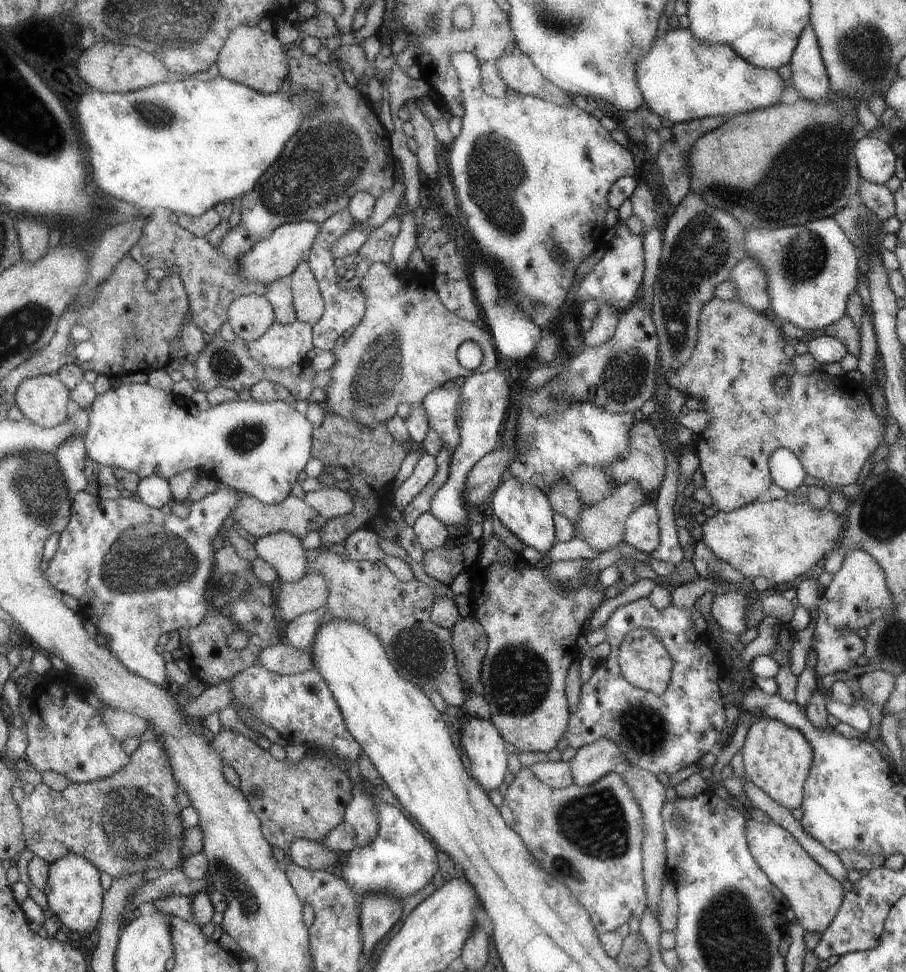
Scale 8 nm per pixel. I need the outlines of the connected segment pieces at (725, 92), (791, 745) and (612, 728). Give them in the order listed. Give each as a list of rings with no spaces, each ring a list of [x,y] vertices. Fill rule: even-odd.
[[[681,26],[658,38],[654,48],[637,64],[637,75],[644,103],[673,123],[762,110],[780,104],[784,92],[778,71],[750,64],[725,43],[701,42],[688,27]]]
[[[759,718],[748,729],[741,748],[745,775],[774,802],[791,811],[801,808],[805,780],[813,766],[813,745],[797,728],[773,718]]]
[[[649,597],[616,608],[606,621],[605,641],[610,644],[611,653],[599,661],[590,680],[582,683],[578,706],[570,716],[569,731],[564,736],[568,747],[578,750],[608,738],[625,753],[627,764],[655,775],[660,772],[674,774],[710,752],[726,726],[726,708],[718,686],[722,660],[710,650],[706,635],[694,630],[692,624],[694,622],[684,608],[672,604],[658,612]],[[638,628],[650,630],[665,644],[672,658],[670,684],[660,696],[630,684],[620,671],[620,644],[628,632]]]

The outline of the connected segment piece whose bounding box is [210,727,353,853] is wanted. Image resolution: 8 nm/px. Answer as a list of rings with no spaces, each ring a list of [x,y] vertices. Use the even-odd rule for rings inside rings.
[[[223,727],[216,736],[212,736],[210,744],[220,754],[224,764],[240,775],[241,790],[249,797],[254,812],[261,819],[266,840],[273,848],[287,853],[298,839],[321,841],[344,822],[346,808],[353,800],[353,784],[348,772],[341,771],[330,758],[319,758],[309,750],[295,764],[278,760],[252,739]],[[254,788],[258,788],[260,794],[254,794]]]

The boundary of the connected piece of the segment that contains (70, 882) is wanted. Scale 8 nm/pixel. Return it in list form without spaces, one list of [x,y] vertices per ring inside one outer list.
[[[74,853],[64,855],[51,866],[50,880],[44,889],[50,908],[70,930],[82,936],[94,932],[102,922],[107,894],[102,884],[101,868],[86,856]]]

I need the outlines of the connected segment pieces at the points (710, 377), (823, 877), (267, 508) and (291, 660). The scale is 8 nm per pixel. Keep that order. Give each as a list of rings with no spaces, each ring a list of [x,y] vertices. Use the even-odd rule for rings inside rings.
[[[712,297],[706,302],[700,313],[698,340],[696,340],[696,346],[694,346],[694,350],[692,350],[692,356],[690,356],[686,362],[682,362],[678,370],[668,370],[668,372],[666,372],[666,380],[668,380],[670,387],[683,392],[688,398],[694,396],[694,398],[702,400],[704,410],[710,414],[708,426],[706,426],[706,429],[698,434],[696,438],[694,452],[699,458],[699,466],[705,476],[704,486],[712,498],[712,507],[718,510],[718,512],[737,511],[738,508],[758,501],[758,498],[768,490],[770,484],[772,484],[768,458],[770,458],[770,454],[772,454],[776,448],[788,448],[788,450],[794,451],[804,467],[805,474],[812,476],[812,478],[822,480],[822,482],[827,482],[829,486],[834,487],[846,486],[847,484],[857,482],[858,474],[860,474],[864,462],[874,454],[874,450],[880,446],[880,442],[883,442],[882,438],[884,438],[887,424],[884,424],[884,422],[876,416],[876,412],[872,410],[872,402],[868,400],[868,394],[864,392],[862,385],[849,379],[846,375],[832,376],[823,370],[814,371],[810,374],[798,372],[798,370],[794,368],[793,360],[790,360],[784,353],[786,341],[784,334],[781,332],[781,328],[778,328],[772,320],[763,316],[762,312],[750,308],[749,305],[742,304],[739,300],[720,300],[720,298]],[[780,374],[784,374],[784,376],[790,378],[790,388],[788,388],[788,392],[784,392],[784,394],[776,394],[776,392],[774,392],[774,380],[776,380],[776,376],[780,376]]]
[[[750,818],[748,820],[748,839],[750,852],[754,860],[762,867],[762,872],[769,876],[783,892],[789,914],[798,920],[805,932],[823,933],[841,910],[847,884],[832,878],[802,845],[779,824],[774,822],[763,823]]]
[[[240,492],[242,500],[240,504],[231,512],[235,520],[235,524],[244,534],[252,534],[256,538],[275,533],[275,532],[289,532],[292,536],[297,536],[298,540],[304,540],[309,534],[310,522],[316,517],[317,510],[310,508],[310,504],[306,504],[304,499],[290,495],[288,498],[282,500],[280,504],[264,504],[261,500]]]
[[[282,642],[264,648],[257,658],[258,666],[268,668],[270,672],[281,675],[291,675],[314,669],[312,645],[308,650],[300,652],[300,650],[296,650],[296,648]]]

